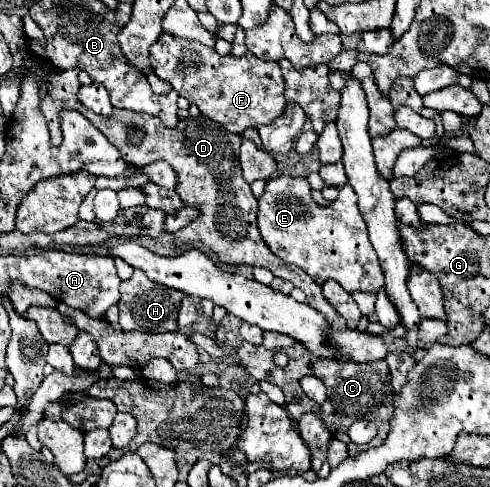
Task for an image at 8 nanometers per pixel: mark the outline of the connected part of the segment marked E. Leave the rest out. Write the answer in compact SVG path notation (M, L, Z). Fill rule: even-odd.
M274 177L268 181L266 193L258 199L258 227L274 255L304 269L318 285L326 279L334 279L348 293L378 293L380 287L384 287L384 273L368 239L366 221L360 215L356 193L350 185L340 187L338 199L332 205L322 207L310 197L310 185L304 177Z

